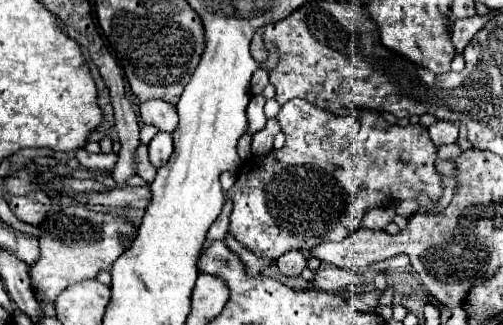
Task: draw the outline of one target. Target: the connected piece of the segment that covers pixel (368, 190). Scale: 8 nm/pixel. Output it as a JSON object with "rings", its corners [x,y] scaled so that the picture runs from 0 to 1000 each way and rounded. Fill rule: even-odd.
{"rings":[[[577,305],[557,323],[549,372],[569,415],[565,452],[529,477],[501,477],[481,495],[469,532],[469,563],[453,588],[465,625],[457,717],[513,791],[553,797],[573,772],[608,778],[640,742],[680,742],[720,692],[720,668],[732,643],[771,618],[803,618],[811,606],[827,612],[835,594],[847,594],[859,618],[879,606],[879,538],[863,508],[871,452],[851,422],[851,397],[835,378],[811,378],[803,391],[775,385],[751,348],[736,342],[676,360],[604,305]]]}

